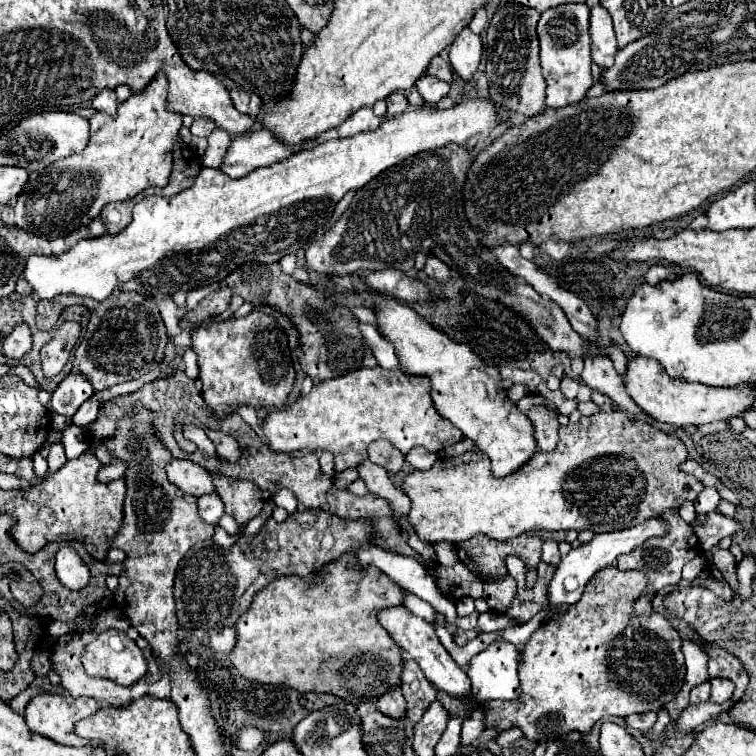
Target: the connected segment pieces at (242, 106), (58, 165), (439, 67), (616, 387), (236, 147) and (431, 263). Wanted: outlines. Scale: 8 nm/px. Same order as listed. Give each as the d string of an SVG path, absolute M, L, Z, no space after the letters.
M232 90L230 96L232 96L232 102L234 102L234 108L236 108L238 112L242 112L242 114L248 114L250 96L248 96L246 92L242 92L242 90Z
M158 72L142 92L132 94L126 102L118 104L116 116L96 112L90 118L90 142L80 154L72 154L70 158L58 160L52 166L30 174L28 184L14 206L16 226L28 232L36 232L36 236L44 236L46 240L62 238L80 226L88 226L110 202L130 200L150 186L164 188L172 174L172 150L174 142L178 140L178 130L182 128L182 116L166 108L166 96L168 82L166 76Z
M440 56L432 58L426 74L432 74L432 76L436 76L436 78L440 78L440 80L446 80L446 82L452 82L452 68L450 68L450 64L448 64L446 60L442 60Z
M596 356L596 360L584 360L584 372L580 374L580 378L588 388L598 390L600 394L606 394L608 398L612 398L620 410L628 414L640 412L640 408L632 404L632 398L626 394L624 382L614 370L612 360L608 356Z
M254 130L248 136L236 136L228 148L228 156L220 170L230 178L242 178L260 166L276 164L278 160L286 160L292 154L306 148L308 142L300 142L296 146L282 142L270 130Z
M428 254L428 258L426 258L424 272L426 272L428 276L436 278L436 280L446 280L446 278L450 278L448 266L446 266L442 260L438 260L436 256L432 256L432 254Z

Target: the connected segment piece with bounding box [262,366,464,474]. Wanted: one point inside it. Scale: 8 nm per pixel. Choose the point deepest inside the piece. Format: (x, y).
(343, 415)

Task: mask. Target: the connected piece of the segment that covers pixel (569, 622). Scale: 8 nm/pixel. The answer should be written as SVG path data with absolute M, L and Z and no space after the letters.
M614 566L596 572L586 586L580 604L574 604L566 616L558 616L552 624L538 628L530 642L524 646L524 660L518 666L522 696L520 700L506 702L506 714L500 710L502 702L482 704L486 712L486 726L496 732L520 728L528 740L558 740L570 732L590 732L592 726L606 716L630 716L636 712L658 712L664 704L674 700L686 674L682 640L672 624L652 612L652 616L634 616L632 604L646 590L646 576L638 570L620 572Z

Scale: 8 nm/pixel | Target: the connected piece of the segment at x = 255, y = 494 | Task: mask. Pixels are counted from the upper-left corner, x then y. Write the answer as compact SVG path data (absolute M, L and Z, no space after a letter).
M212 474L212 478L214 478L214 488L224 502L226 512L236 518L238 526L260 514L264 500L262 500L262 490L256 484L234 480L222 474Z

